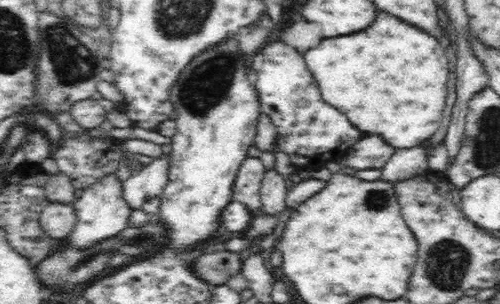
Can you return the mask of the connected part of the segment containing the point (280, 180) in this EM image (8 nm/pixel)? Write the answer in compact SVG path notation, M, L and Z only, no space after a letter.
M274 167L265 168L261 182L261 212L276 217L285 209L285 196L287 193L286 179Z

